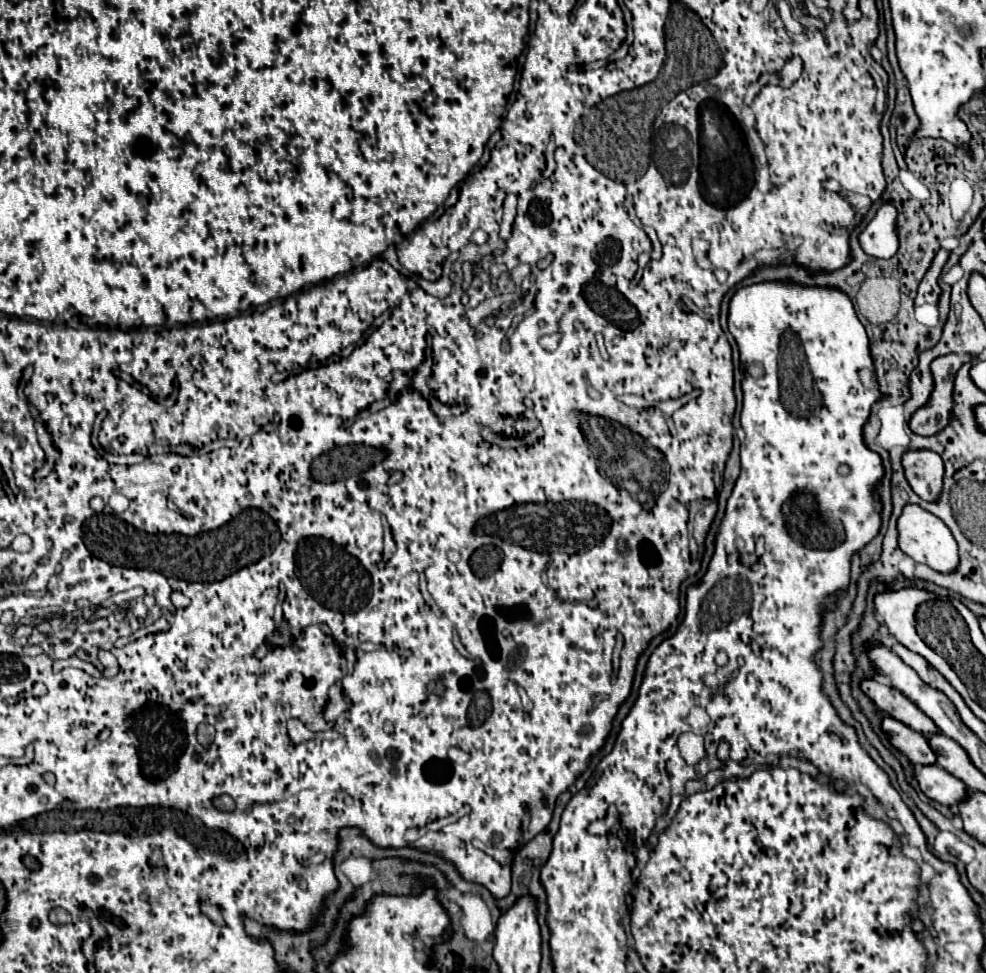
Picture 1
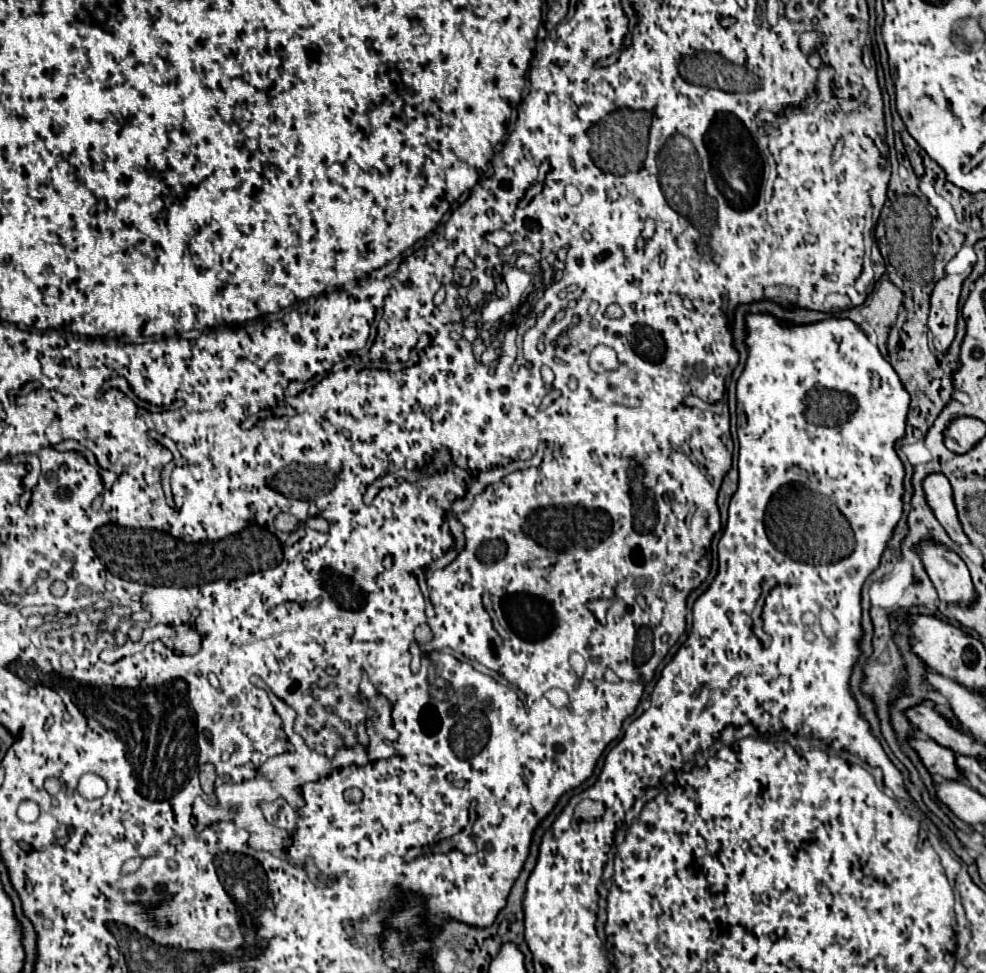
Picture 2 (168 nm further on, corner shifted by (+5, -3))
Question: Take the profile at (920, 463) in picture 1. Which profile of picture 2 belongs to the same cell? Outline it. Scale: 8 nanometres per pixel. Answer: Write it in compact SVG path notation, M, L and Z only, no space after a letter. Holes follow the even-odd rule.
M935 471L935 473L925 475L921 485L923 485L925 501L931 507L933 515L937 517L937 521L945 527L945 531L949 533L949 537L953 541L963 545L967 541L967 537L959 529L959 521L955 517L955 505L951 501L951 485L949 485L947 477L943 473Z

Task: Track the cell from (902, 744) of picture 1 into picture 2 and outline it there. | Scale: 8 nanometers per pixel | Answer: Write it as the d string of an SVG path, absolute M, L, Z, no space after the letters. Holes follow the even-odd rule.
M909 737L909 745L917 751L921 763L933 777L961 779L961 773L955 765L955 753L951 749L945 749L939 743L921 737Z

